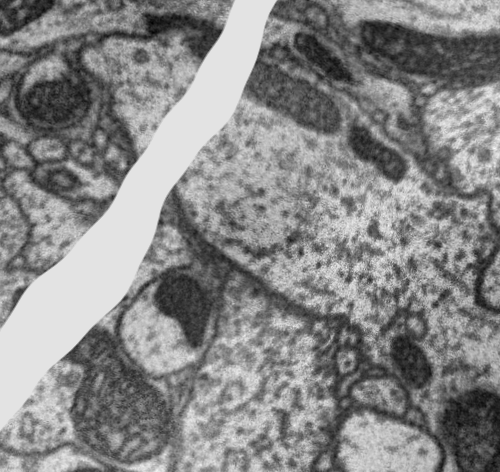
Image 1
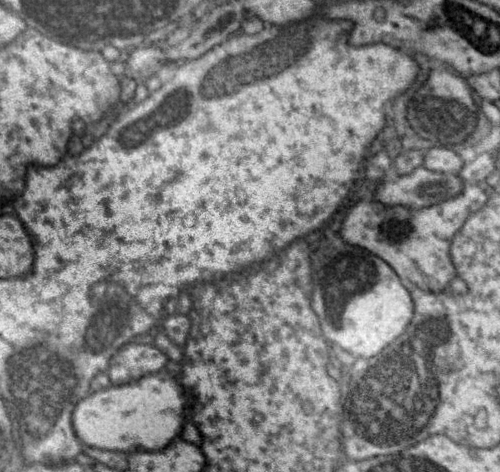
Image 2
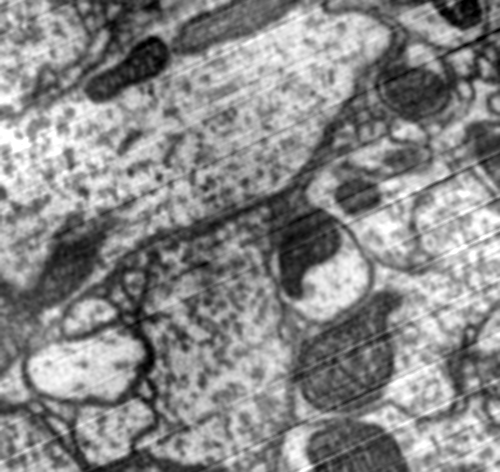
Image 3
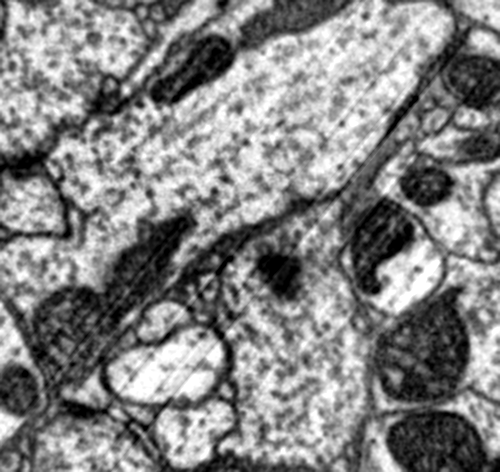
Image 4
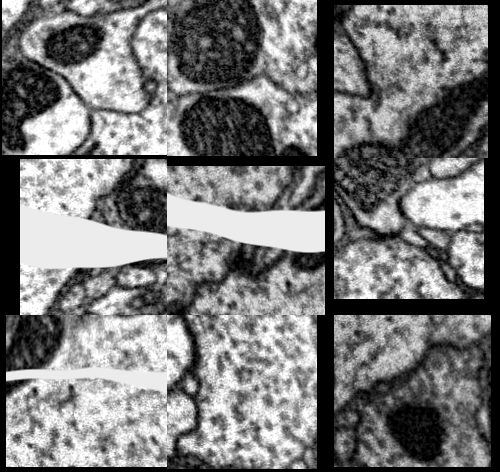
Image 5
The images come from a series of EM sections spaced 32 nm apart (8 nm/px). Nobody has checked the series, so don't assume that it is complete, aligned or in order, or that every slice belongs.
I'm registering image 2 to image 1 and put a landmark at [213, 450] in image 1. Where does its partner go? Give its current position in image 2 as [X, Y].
[303, 425]

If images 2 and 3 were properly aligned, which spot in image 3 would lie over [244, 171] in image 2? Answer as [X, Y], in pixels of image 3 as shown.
[209, 129]

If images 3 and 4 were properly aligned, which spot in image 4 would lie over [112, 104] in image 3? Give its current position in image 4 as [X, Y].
[175, 107]

